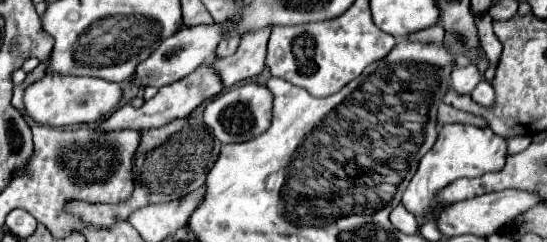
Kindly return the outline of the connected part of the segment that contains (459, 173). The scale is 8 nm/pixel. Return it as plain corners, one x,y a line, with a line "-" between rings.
447,123
439,131
439,139
433,145
433,149
421,159
417,175
411,179
405,195
403,195
403,207
417,215
417,217
427,217
435,211
445,209
441,203
437,203
437,195
441,189
445,189
449,183
455,179
467,177
481,177
485,173
501,171
507,159
507,141
499,135
495,135
489,127
475,127
475,125
465,125
465,123

